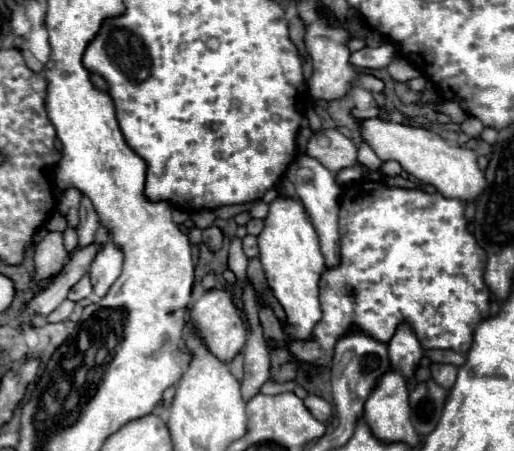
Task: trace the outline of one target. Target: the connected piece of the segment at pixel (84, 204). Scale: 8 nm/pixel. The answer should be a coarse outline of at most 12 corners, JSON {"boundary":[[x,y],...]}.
{"boundary":[[90,198],[80,202],[80,222],[74,228],[78,246],[94,242],[98,226]]}

